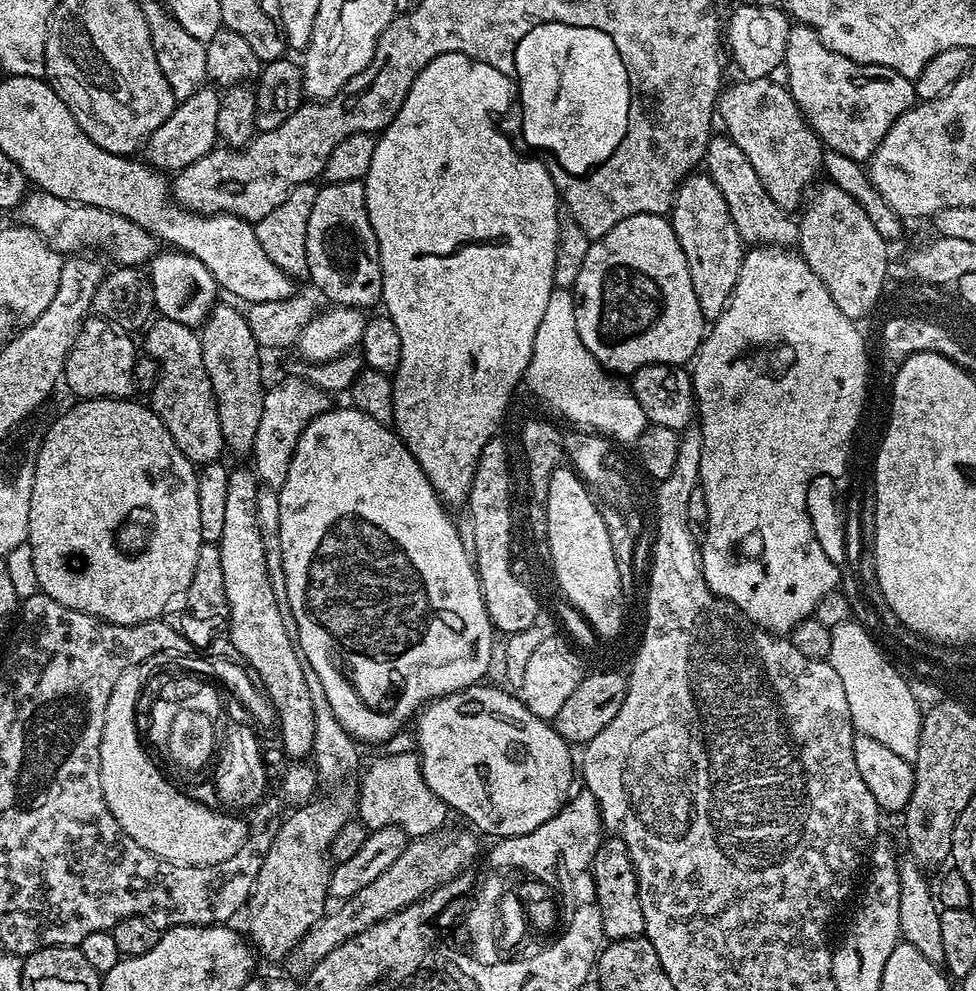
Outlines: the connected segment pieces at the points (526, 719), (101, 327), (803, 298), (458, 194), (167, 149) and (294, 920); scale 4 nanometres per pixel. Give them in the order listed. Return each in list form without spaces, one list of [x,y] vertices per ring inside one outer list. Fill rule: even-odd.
[[[481,682],[449,696],[437,696],[420,709],[415,724],[415,747],[426,786],[453,813],[465,816],[473,829],[489,832],[492,838],[530,834],[537,830],[554,818],[573,791],[573,749],[568,741],[557,734],[549,721],[535,716],[519,695],[512,693],[511,696],[500,686]]]
[[[85,319],[64,364],[63,383],[68,383],[69,390],[76,398],[85,400],[122,400],[131,397],[132,371],[136,368],[136,348],[132,340],[129,333],[106,320]]]
[[[752,246],[744,253],[742,270],[738,270],[738,282],[728,305],[707,329],[700,351],[694,357],[696,369],[691,369],[690,375],[694,408],[698,413],[698,427],[702,434],[699,487],[706,494],[708,507],[708,522],[699,549],[700,567],[704,569],[704,577],[713,594],[733,604],[753,624],[773,634],[791,633],[796,624],[811,617],[818,602],[822,602],[826,594],[837,591],[839,585],[836,583],[840,580],[840,572],[835,562],[828,557],[827,550],[820,545],[812,529],[812,520],[808,517],[808,483],[815,476],[834,478],[840,472],[840,464],[844,464],[844,444],[848,444],[848,432],[852,432],[852,424],[856,424],[856,412],[860,412],[860,396],[865,396],[865,390],[870,388],[868,348],[864,345],[863,334],[856,328],[859,328],[857,321],[846,318],[846,314],[834,306],[834,298],[830,298],[830,290],[822,286],[822,278],[818,278],[818,274],[806,266],[799,254],[771,246]]]
[[[453,54],[451,56],[439,56],[434,58],[425,68],[416,75],[414,82],[410,86],[410,90],[406,94],[406,102],[402,102],[402,106],[398,110],[398,114],[389,122],[388,127],[379,133],[376,149],[374,150],[374,159],[370,162],[370,170],[364,175],[362,181],[366,190],[366,210],[370,218],[370,226],[376,235],[376,241],[380,247],[380,269],[382,270],[382,278],[384,279],[384,295],[382,297],[382,308],[386,315],[393,320],[394,326],[398,328],[398,335],[402,342],[402,354],[400,365],[397,366],[394,375],[392,376],[392,401],[394,402],[394,414],[392,415],[392,424],[397,436],[403,440],[404,444],[410,450],[410,454],[414,454],[414,458],[418,462],[418,466],[422,466],[422,470],[426,474],[426,478],[430,482],[430,486],[434,489],[437,496],[445,505],[453,506],[452,504],[463,505],[468,498],[468,492],[472,488],[472,479],[476,473],[476,463],[482,454],[482,446],[486,446],[486,442],[490,442],[496,435],[496,427],[500,424],[500,419],[504,416],[504,411],[508,408],[508,403],[512,400],[512,391],[525,379],[528,371],[528,363],[532,357],[534,350],[534,334],[538,334],[538,326],[542,323],[542,313],[546,311],[546,302],[550,298],[554,287],[552,279],[554,278],[554,254],[558,246],[558,230],[560,229],[560,216],[556,212],[556,204],[558,208],[558,197],[556,187],[548,173],[548,164],[543,159],[527,160],[524,156],[519,156],[512,149],[512,144],[496,129],[496,115],[499,112],[504,112],[508,108],[508,103],[514,100],[514,80],[513,77],[502,74],[502,70],[494,70],[494,66],[490,66],[481,60],[472,60],[468,56]]]
[[[205,86],[190,94],[190,98],[179,101],[170,118],[166,118],[166,122],[162,122],[162,126],[158,126],[158,130],[154,130],[148,137],[147,163],[165,174],[175,174],[180,169],[198,162],[198,158],[217,147],[220,98],[221,93],[215,87]]]
[[[342,783],[339,787],[335,789],[334,794],[328,794],[325,800],[320,800],[321,798],[313,799],[311,802],[297,807],[295,810],[290,811],[283,817],[280,829],[277,832],[277,836],[273,840],[273,844],[269,848],[269,852],[266,854],[266,858],[262,862],[261,869],[258,870],[258,878],[256,879],[256,884],[252,888],[252,895],[248,897],[248,903],[246,905],[246,913],[248,912],[248,932],[247,935],[250,937],[250,943],[257,953],[261,957],[265,956],[268,960],[280,960],[280,962],[287,961],[290,953],[298,946],[298,942],[307,932],[317,924],[319,920],[323,920],[326,915],[326,907],[324,908],[324,903],[330,900],[328,895],[328,887],[330,886],[330,878],[332,877],[332,870],[334,861],[329,855],[331,850],[331,842],[333,838],[342,830],[342,826],[347,824],[348,820],[353,819],[357,815],[357,789],[355,787],[350,788],[349,783]]]

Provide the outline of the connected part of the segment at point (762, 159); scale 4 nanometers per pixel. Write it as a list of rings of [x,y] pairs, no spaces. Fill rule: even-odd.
[[[743,78],[737,79],[737,84],[732,84],[723,89],[718,97],[718,116],[724,119],[723,131],[731,138],[738,146],[738,150],[742,150],[742,154],[746,154],[746,158],[750,158],[750,166],[754,166],[754,174],[758,174],[758,178],[762,178],[762,186],[766,186],[766,194],[770,194],[770,198],[774,198],[774,202],[778,202],[778,206],[783,208],[785,212],[792,214],[803,205],[806,199],[806,193],[817,183],[818,177],[816,175],[820,172],[820,167],[824,164],[824,152],[826,153],[825,145],[822,143],[819,136],[812,130],[812,125],[804,119],[804,114],[800,107],[794,102],[792,93],[788,91],[787,87],[782,85],[775,85],[774,82],[767,78],[762,80],[746,80]]]

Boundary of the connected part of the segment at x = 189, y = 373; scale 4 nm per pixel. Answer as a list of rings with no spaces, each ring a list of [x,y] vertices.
[[[156,318],[147,325],[143,336],[145,350],[160,363],[160,377],[157,378],[156,385],[152,388],[150,407],[158,414],[158,418],[162,418],[166,430],[170,430],[178,450],[182,450],[185,458],[197,466],[219,461],[223,457],[220,455],[225,455],[226,452],[222,438],[222,422],[218,422],[214,390],[210,386],[210,378],[206,374],[206,366],[202,362],[202,346],[199,335],[182,322]]]

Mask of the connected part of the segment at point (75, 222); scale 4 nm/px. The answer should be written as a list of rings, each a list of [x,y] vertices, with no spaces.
[[[32,190],[20,201],[19,212],[19,223],[35,230],[55,252],[61,254],[80,254],[85,250],[92,250],[88,248],[101,248],[102,251],[109,252],[116,259],[115,263],[120,266],[144,266],[155,260],[158,255],[158,249],[156,249],[158,241],[155,236],[151,236],[146,230],[142,230],[142,226],[138,226],[138,222],[130,222],[128,216],[111,212],[108,209],[94,205],[75,204],[55,197],[52,193]]]

